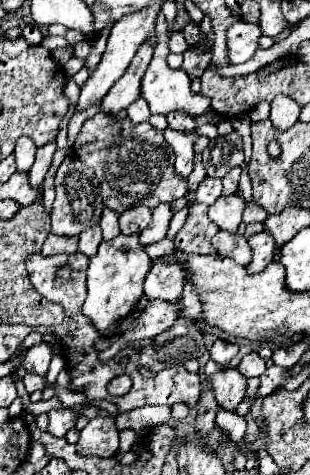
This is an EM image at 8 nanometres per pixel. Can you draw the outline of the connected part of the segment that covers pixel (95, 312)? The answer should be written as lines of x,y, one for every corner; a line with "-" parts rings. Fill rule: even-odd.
118,235
112,241
104,241
98,249
98,255
90,259
88,267
88,297
84,301
82,313
92,319
102,337
112,337
120,333
118,325
130,313
136,311
138,301
144,297
144,279
152,267
150,257
144,253
144,245
140,245
138,235

